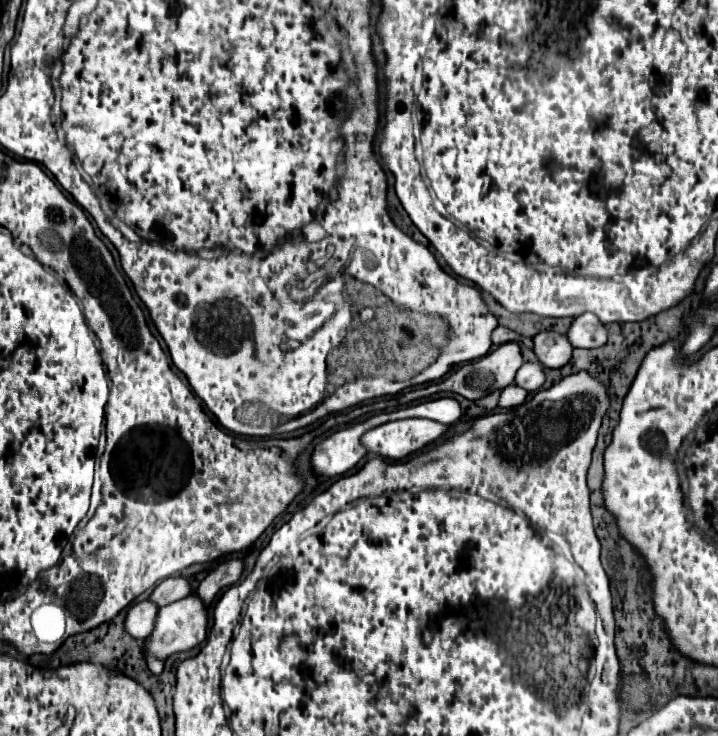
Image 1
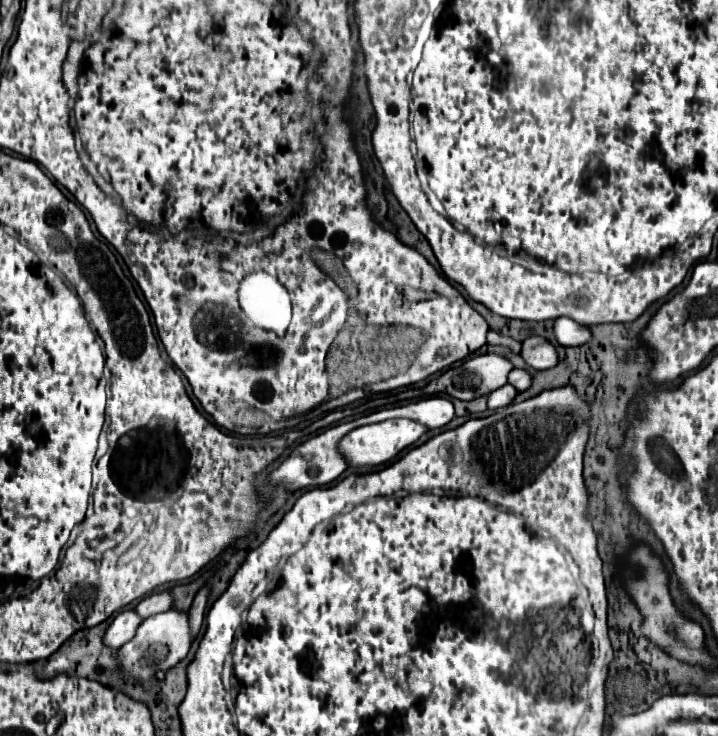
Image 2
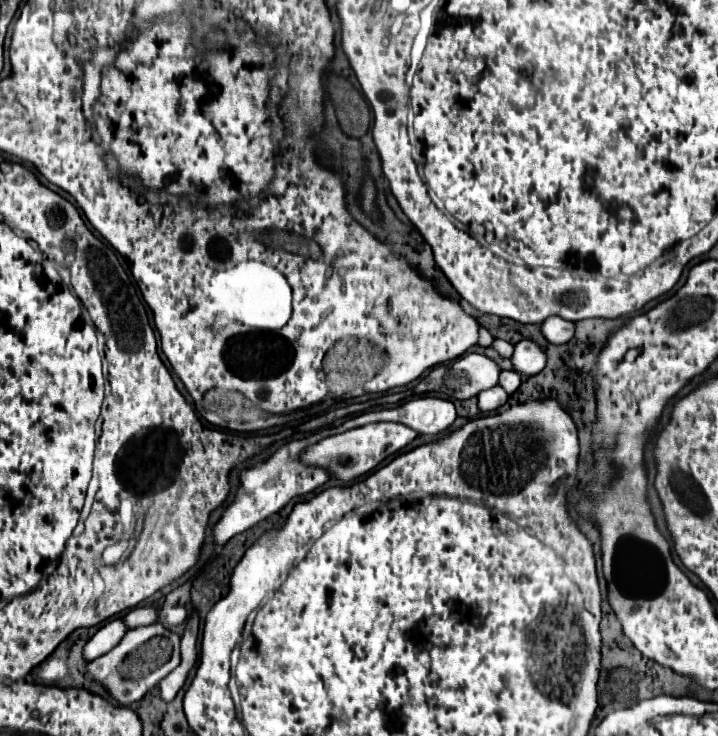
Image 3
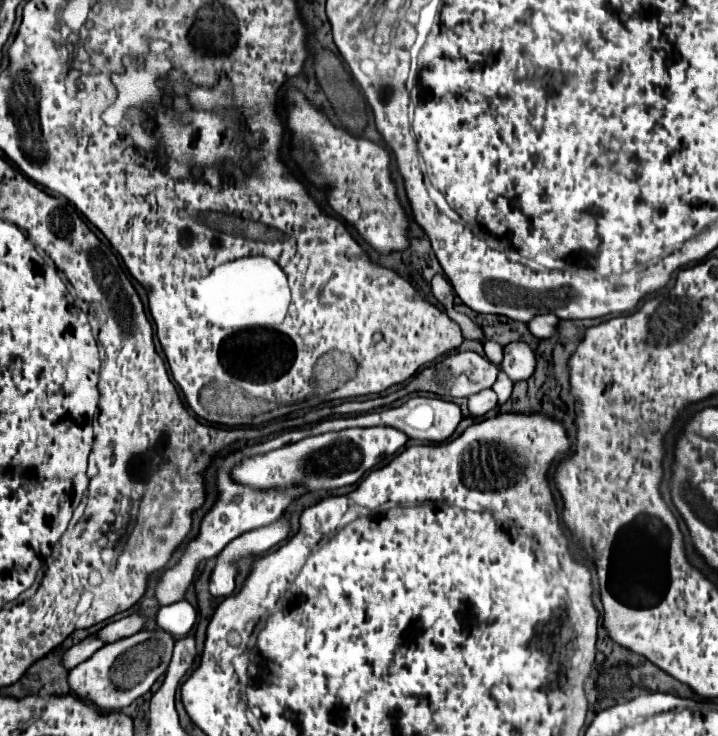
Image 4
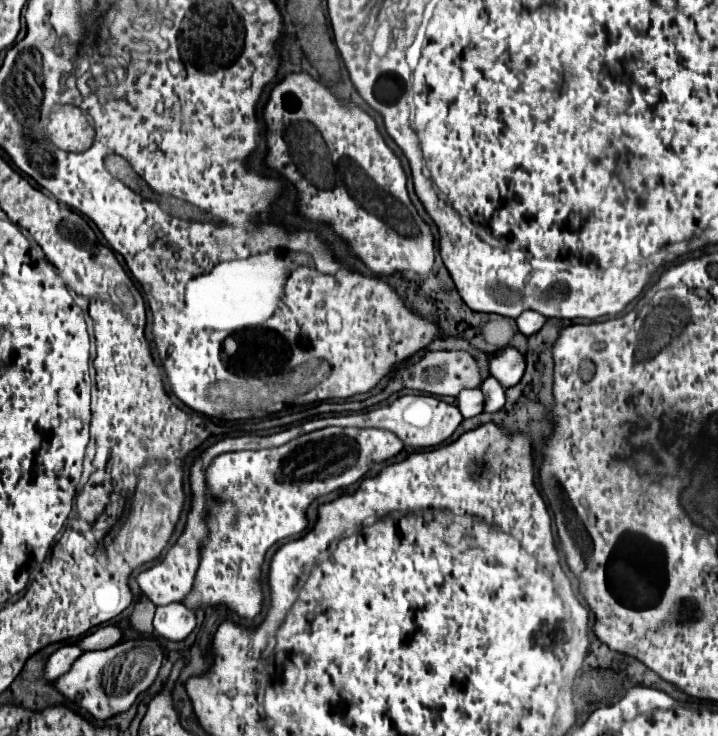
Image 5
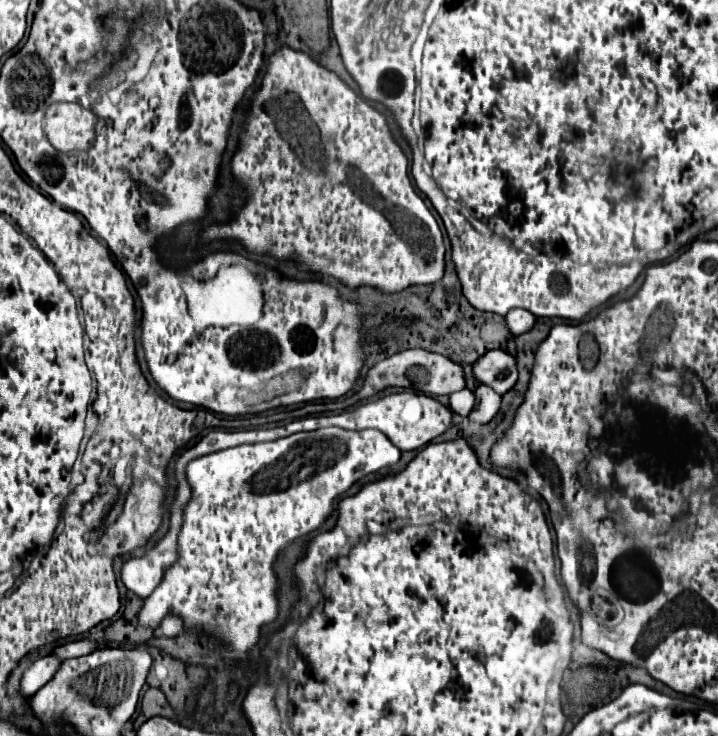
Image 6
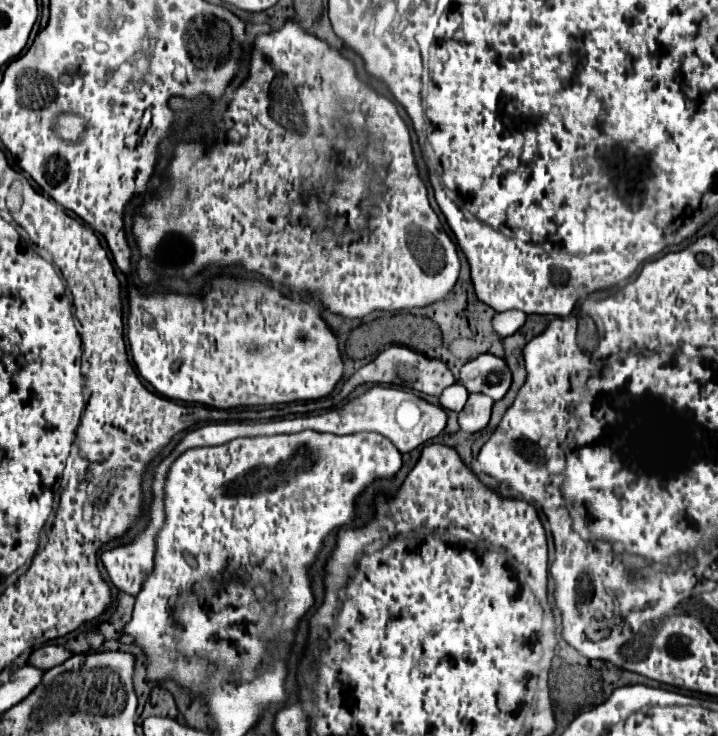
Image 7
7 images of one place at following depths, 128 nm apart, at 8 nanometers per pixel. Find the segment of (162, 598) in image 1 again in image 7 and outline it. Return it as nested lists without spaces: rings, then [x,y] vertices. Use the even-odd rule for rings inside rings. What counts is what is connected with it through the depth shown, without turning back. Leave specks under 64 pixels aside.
[[[50,644],[50,646],[42,646],[42,648],[38,648],[38,650],[30,656],[28,664],[36,664],[36,668],[50,670],[50,668],[62,664],[64,660],[68,660],[70,656],[72,656],[72,652],[70,652],[68,648]]]

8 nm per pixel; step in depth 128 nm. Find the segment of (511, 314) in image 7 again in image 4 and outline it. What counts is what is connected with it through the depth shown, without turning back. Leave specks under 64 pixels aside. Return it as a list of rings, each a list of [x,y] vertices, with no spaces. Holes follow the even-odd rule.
[[[544,314],[544,316],[536,316],[536,320],[528,322],[530,332],[534,332],[536,338],[550,338],[556,334],[560,318],[552,316],[552,314]]]

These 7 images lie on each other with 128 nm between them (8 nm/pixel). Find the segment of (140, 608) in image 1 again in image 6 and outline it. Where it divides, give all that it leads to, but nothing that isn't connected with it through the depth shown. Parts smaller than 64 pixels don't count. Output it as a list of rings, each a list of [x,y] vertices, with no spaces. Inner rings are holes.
[[[50,654],[50,656],[46,656],[46,658],[40,658],[40,660],[36,660],[28,670],[26,670],[26,674],[24,674],[24,678],[22,678],[22,694],[24,696],[34,696],[46,682],[50,682],[52,678],[54,678],[54,674],[58,672],[58,668],[60,668],[60,658],[56,656],[56,654]]]

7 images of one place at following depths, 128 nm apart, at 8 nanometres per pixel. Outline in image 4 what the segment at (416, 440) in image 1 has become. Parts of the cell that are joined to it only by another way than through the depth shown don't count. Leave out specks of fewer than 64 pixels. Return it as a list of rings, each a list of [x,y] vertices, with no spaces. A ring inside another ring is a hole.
[[[374,426],[374,428],[350,428],[340,432],[328,432],[312,438],[304,438],[296,444],[272,450],[262,456],[246,458],[240,462],[232,476],[236,482],[250,484],[254,488],[274,488],[274,486],[294,486],[304,484],[308,490],[334,490],[342,486],[356,484],[368,470],[372,470],[382,458],[394,456],[408,436],[402,430],[392,426]]]

